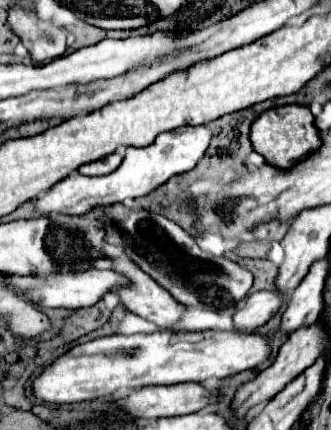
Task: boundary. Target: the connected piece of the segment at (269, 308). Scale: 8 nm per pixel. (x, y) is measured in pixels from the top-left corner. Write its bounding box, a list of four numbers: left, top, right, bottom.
[233,290,281,332]

